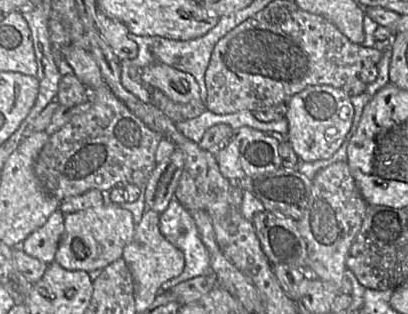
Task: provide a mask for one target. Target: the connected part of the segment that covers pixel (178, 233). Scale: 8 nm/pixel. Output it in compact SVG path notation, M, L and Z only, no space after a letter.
M172 198L167 209L160 214L161 234L184 255L183 271L164 282L161 290L170 290L182 281L211 272L208 251L200 239L196 223L190 212L176 198Z

